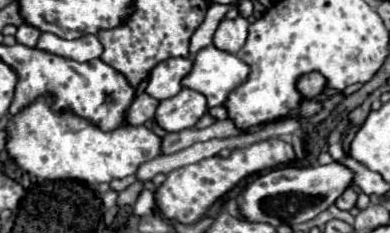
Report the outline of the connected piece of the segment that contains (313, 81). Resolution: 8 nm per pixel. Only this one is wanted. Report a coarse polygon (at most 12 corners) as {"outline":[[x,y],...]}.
{"outline":[[318,72],[300,78],[298,90],[306,98],[318,98],[326,78]]}

